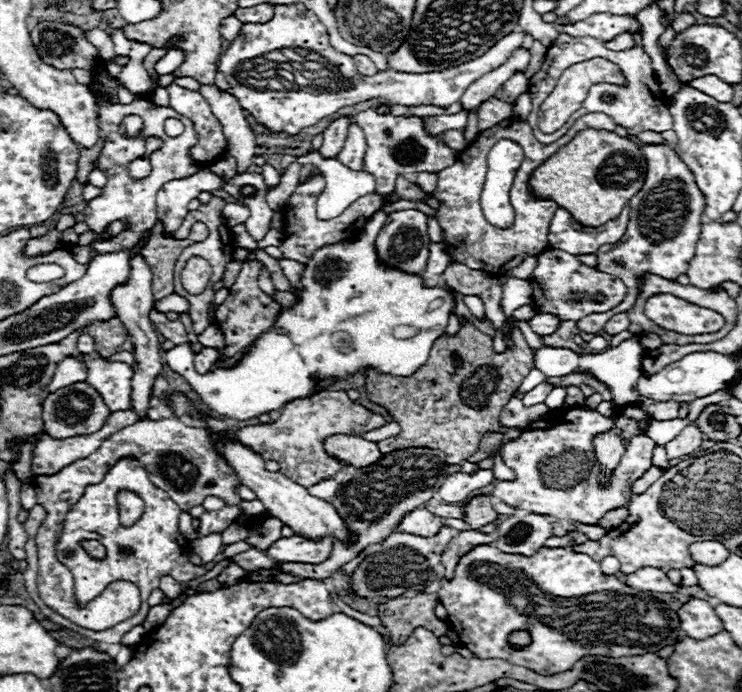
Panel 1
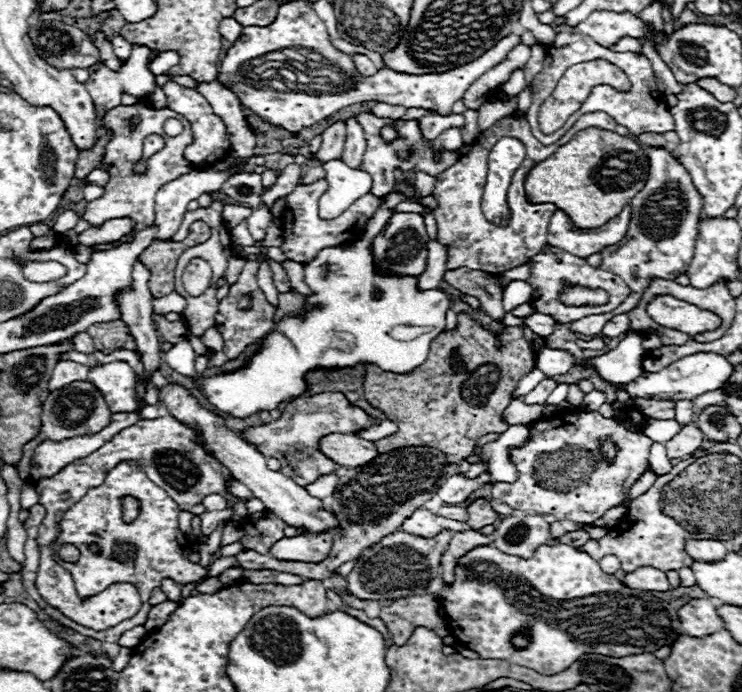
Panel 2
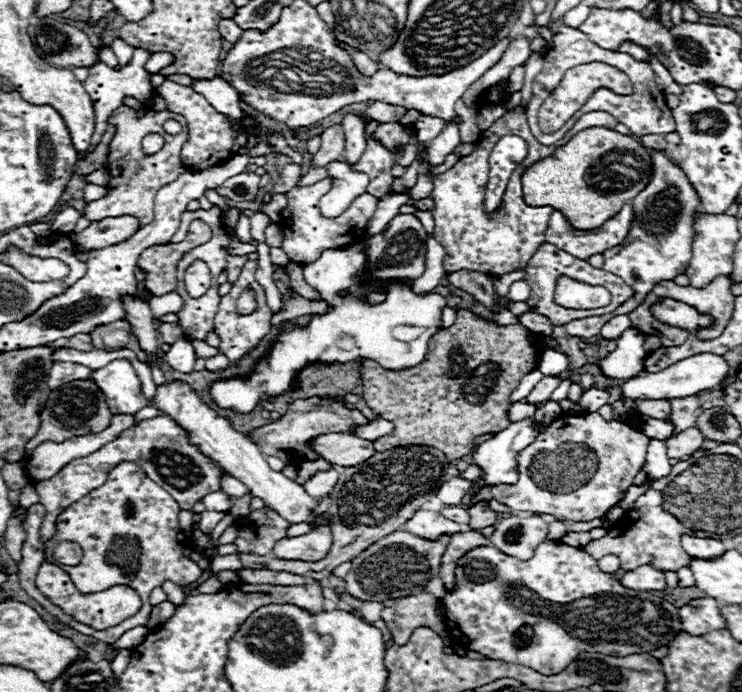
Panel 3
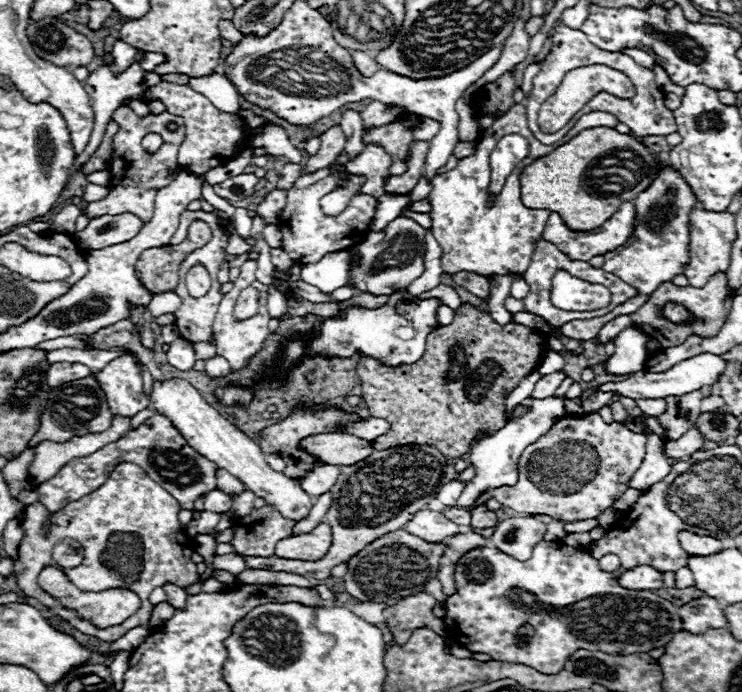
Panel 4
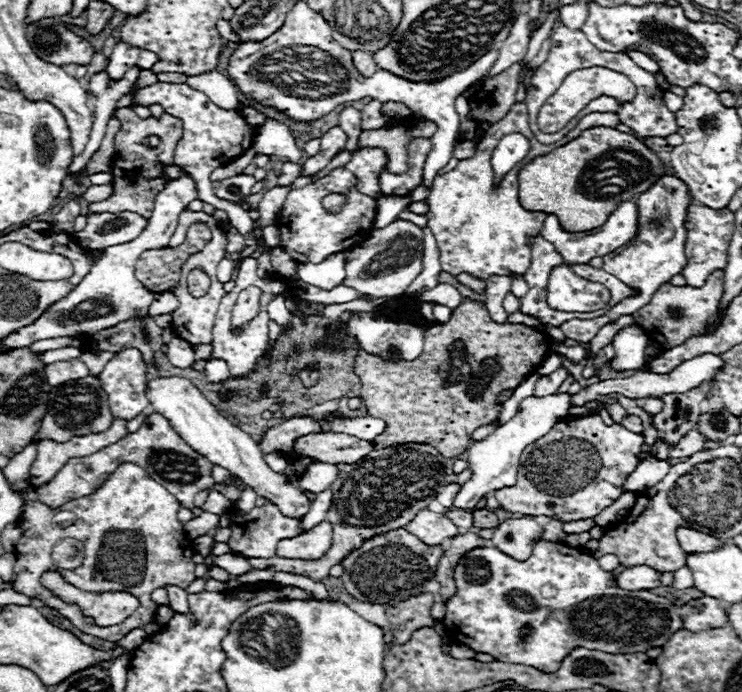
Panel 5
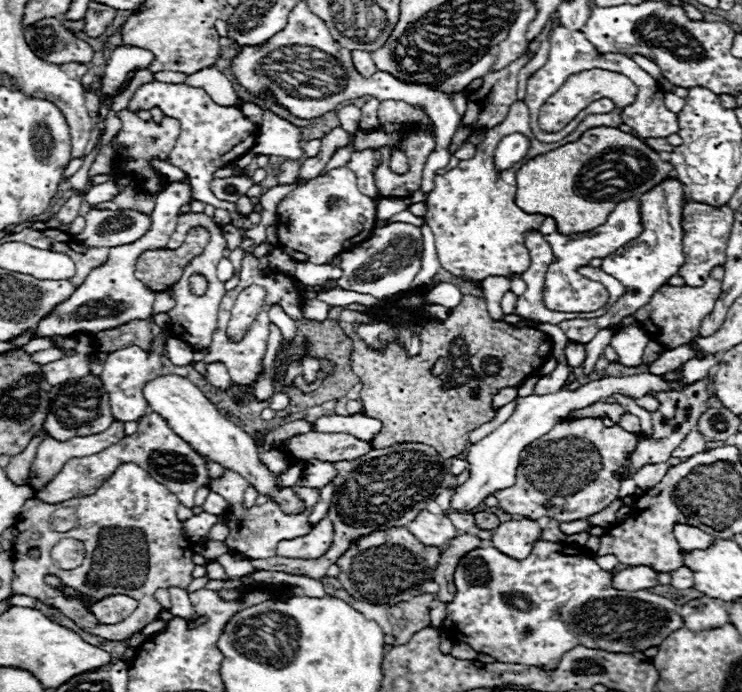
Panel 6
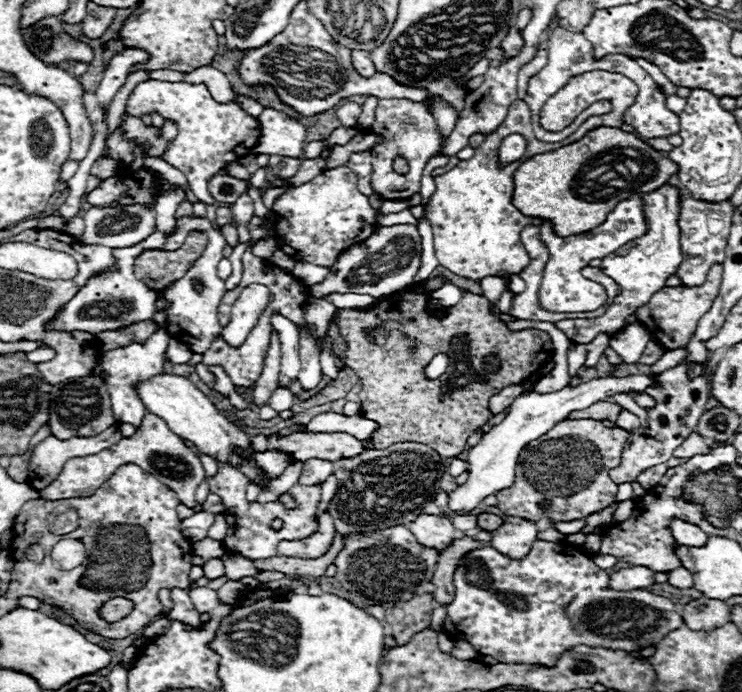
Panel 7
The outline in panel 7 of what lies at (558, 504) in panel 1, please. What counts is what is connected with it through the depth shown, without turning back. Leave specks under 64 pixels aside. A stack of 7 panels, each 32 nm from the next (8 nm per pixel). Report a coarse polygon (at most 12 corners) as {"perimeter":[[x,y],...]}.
{"perimeter":[[564,420],[528,442],[506,516],[570,522],[604,510],[628,432]]}

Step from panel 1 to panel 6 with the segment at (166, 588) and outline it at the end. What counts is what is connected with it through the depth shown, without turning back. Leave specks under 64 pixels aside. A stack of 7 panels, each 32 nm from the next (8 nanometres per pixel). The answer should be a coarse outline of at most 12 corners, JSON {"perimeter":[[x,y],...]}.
{"perimeter":[[182,588],[170,590],[172,616],[194,622],[188,592]]}

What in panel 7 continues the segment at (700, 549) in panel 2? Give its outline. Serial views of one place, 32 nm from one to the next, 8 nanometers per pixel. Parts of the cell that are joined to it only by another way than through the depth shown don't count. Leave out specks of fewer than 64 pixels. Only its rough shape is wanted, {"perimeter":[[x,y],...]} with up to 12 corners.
{"perimeter":[[674,518],[670,528],[678,544],[704,544],[708,534],[696,524]]}

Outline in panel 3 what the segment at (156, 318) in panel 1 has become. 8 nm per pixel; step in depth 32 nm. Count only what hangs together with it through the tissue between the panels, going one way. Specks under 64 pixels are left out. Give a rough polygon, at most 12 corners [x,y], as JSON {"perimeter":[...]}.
{"perimeter":[[160,324],[160,336],[166,344],[184,338],[180,326]]}

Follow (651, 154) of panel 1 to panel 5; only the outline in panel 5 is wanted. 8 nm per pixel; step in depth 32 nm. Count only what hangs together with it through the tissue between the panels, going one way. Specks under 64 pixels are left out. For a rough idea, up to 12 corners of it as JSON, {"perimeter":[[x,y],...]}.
{"perimeter":[[662,176],[638,196],[638,236],[604,256],[636,294],[600,318],[560,324],[590,342],[682,272],[686,184]]}

